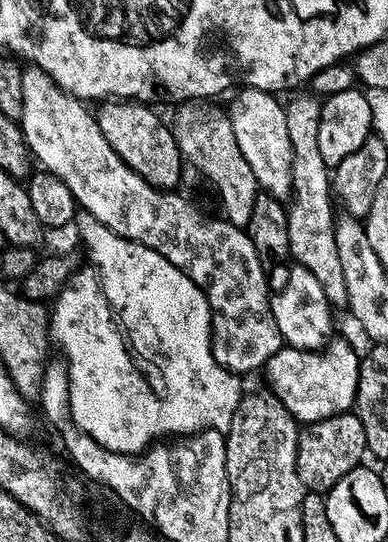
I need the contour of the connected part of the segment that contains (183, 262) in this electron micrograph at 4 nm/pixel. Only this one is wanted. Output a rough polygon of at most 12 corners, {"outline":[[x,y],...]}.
{"outline":[[20,71],[35,162],[202,289],[232,374],[285,341],[247,230],[151,187],[97,116]]}

